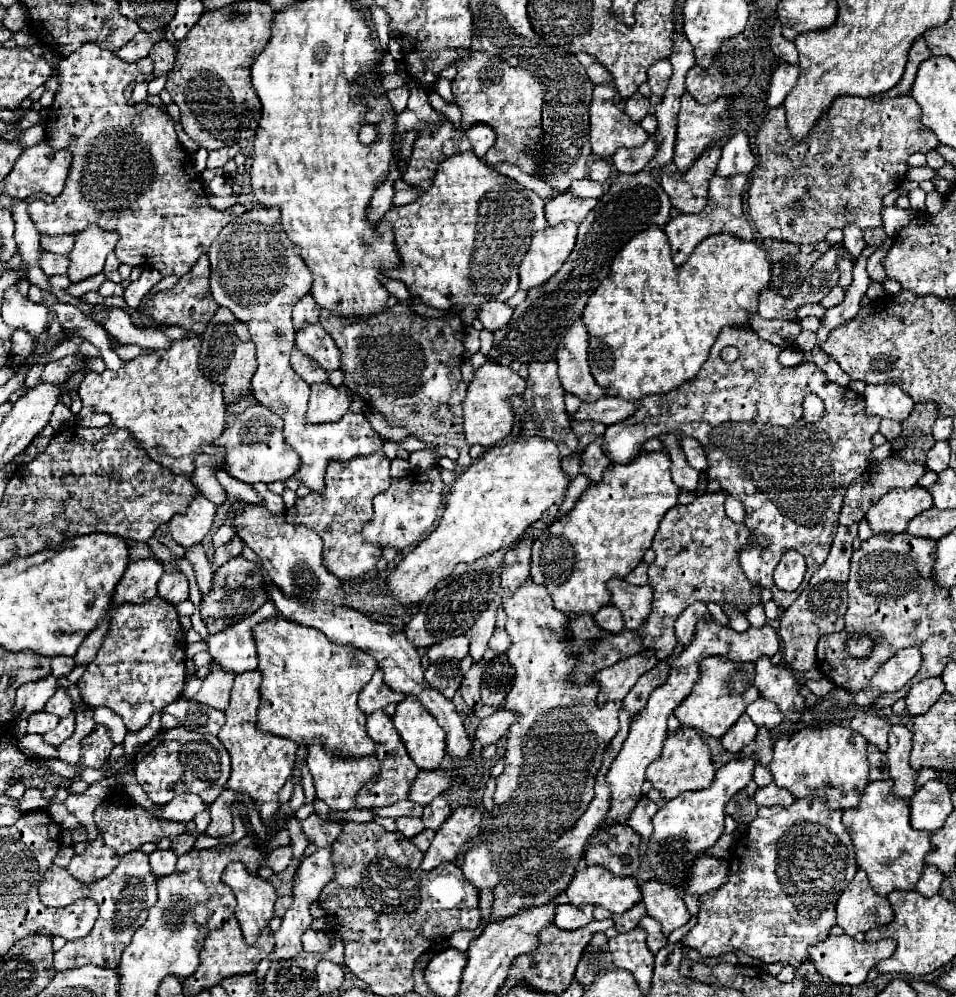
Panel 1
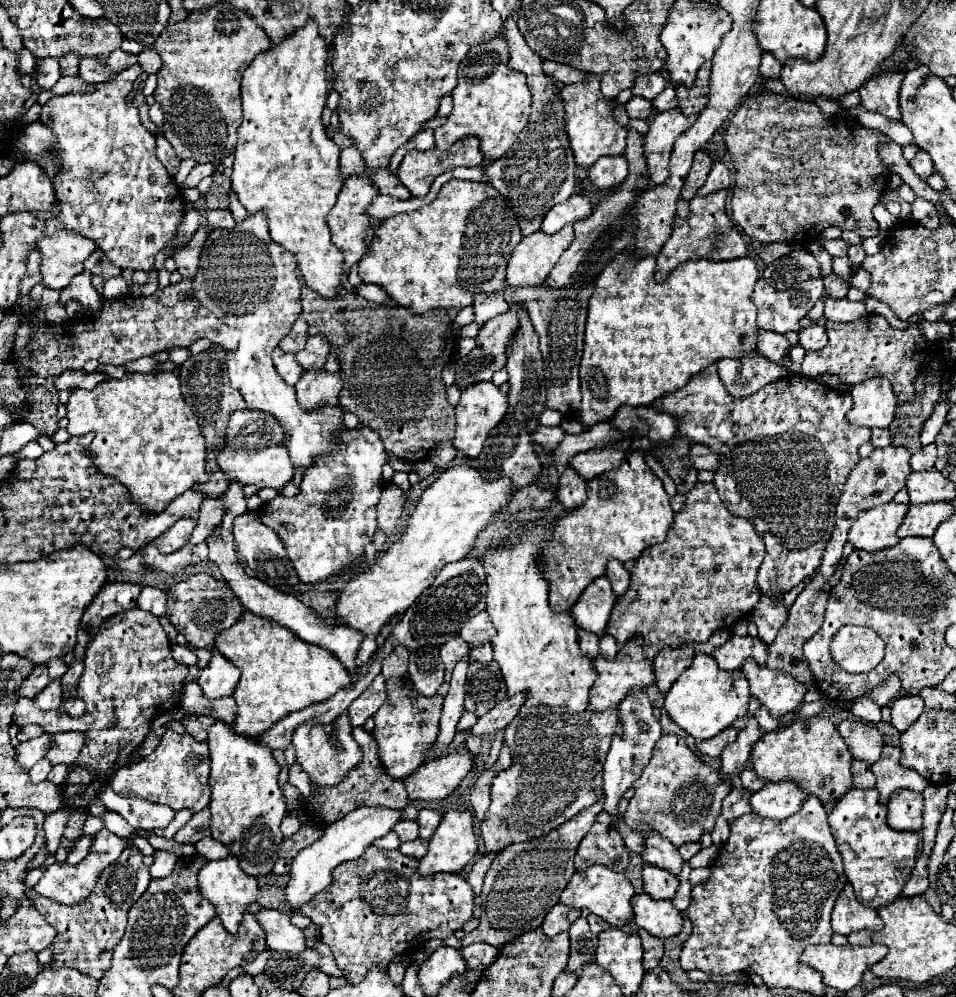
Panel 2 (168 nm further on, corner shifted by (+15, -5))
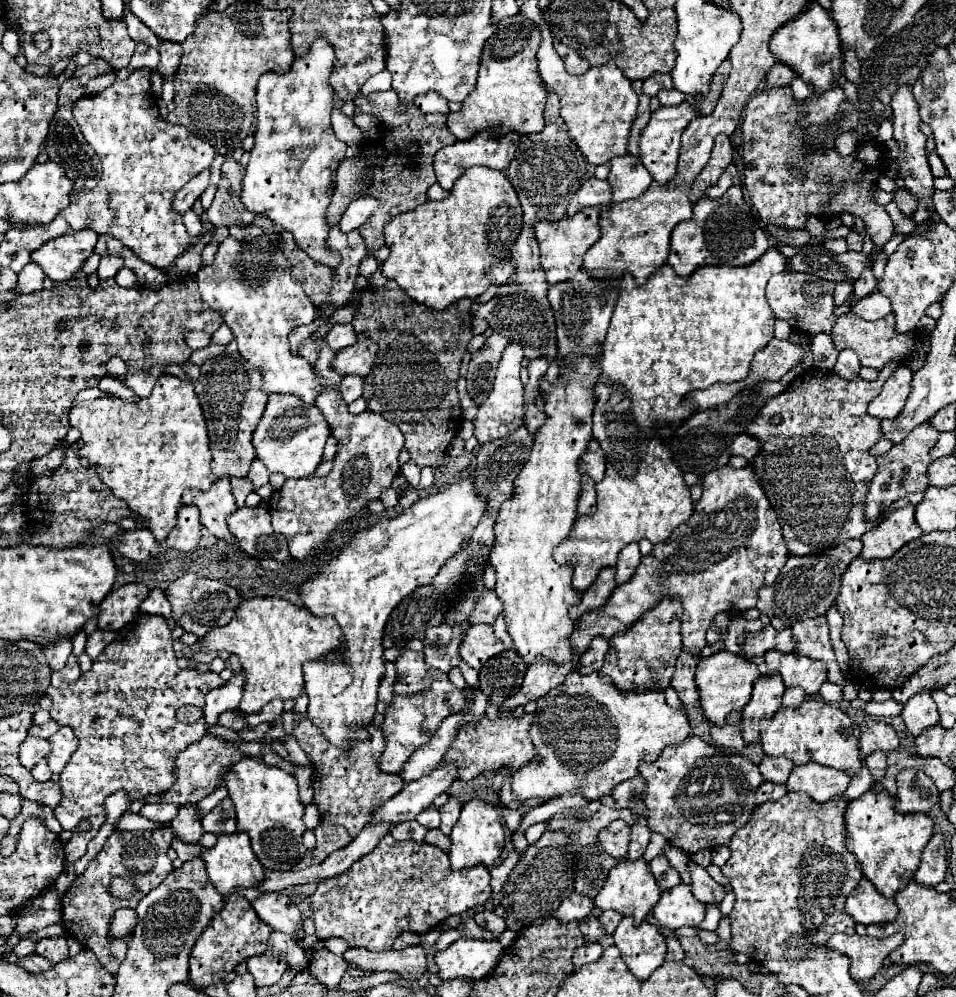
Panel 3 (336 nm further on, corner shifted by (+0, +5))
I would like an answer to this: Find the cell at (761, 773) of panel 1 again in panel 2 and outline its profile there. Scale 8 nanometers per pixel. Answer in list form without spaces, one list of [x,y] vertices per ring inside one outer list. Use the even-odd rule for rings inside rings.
[[[750,767],[740,773],[740,781],[742,781],[742,787],[748,789],[748,791],[752,791],[752,793],[764,787],[764,781],[762,781],[762,779],[754,773],[754,769],[750,769]]]

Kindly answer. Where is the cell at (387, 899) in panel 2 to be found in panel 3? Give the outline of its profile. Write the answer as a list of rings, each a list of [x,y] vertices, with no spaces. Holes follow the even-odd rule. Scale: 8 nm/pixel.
[[[387,835],[371,855],[357,861],[347,873],[321,881],[311,895],[311,905],[319,939],[341,937],[351,947],[389,951],[401,933],[415,931],[423,935],[447,917],[479,907],[489,897],[487,867],[475,865],[455,871],[441,849],[427,843],[397,841]]]

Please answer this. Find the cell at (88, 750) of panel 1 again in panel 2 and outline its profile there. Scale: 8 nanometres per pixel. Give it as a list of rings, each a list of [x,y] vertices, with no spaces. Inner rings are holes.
[[[78,731],[58,733],[58,735],[54,735],[52,749],[48,751],[46,757],[48,757],[54,765],[58,765],[58,763],[74,765],[76,757],[80,755],[80,749],[84,747],[84,741],[86,741],[86,737],[80,735]]]

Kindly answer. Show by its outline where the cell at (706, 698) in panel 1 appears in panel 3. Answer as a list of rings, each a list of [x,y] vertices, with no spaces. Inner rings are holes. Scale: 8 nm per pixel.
[[[719,651],[713,653],[711,657],[703,657],[697,665],[697,687],[699,687],[699,695],[701,695],[701,709],[705,713],[705,717],[713,723],[713,725],[725,725],[725,717],[733,711],[741,711],[749,699],[751,699],[751,691],[753,691],[753,683],[759,677],[759,669],[755,663],[733,655],[729,651]]]

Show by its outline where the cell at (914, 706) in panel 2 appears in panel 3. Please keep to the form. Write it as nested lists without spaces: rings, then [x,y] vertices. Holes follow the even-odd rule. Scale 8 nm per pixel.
[[[921,693],[919,697],[911,697],[911,701],[903,707],[901,719],[905,721],[907,731],[913,737],[919,737],[925,729],[931,729],[931,727],[939,725],[937,705],[931,699],[931,695]]]

